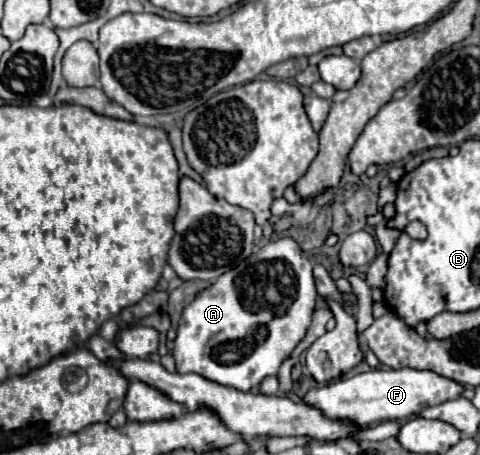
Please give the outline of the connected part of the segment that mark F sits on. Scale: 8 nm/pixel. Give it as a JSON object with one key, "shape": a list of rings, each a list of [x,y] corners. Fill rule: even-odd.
{"shape":[[[413,368],[401,370],[369,370],[355,374],[345,380],[329,382],[321,388],[311,388],[301,400],[321,410],[325,418],[331,420],[351,420],[359,426],[373,426],[383,420],[405,420],[417,416],[427,406],[435,406],[453,398],[459,398],[463,386],[455,380],[435,376],[435,372],[419,372]]]}

